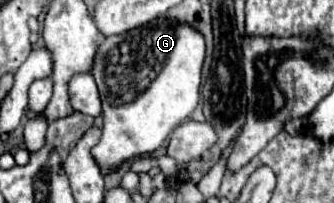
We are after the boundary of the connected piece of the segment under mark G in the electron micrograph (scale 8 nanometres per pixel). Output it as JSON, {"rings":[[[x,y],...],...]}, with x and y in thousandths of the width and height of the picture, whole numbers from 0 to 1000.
{"rings":[[[503,84],[455,94],[425,133],[407,133],[365,172],[317,182],[299,212],[275,330],[275,379],[293,419],[305,498],[311,626],[305,626],[305,685],[275,734],[275,764],[293,793],[305,852],[335,842],[365,793],[401,764],[467,744],[509,665],[509,645],[527,635],[581,557],[599,498],[599,379],[611,281],[617,281],[617,212],[605,163],[593,143],[575,143],[575,123],[539,123],[539,103]]]}

